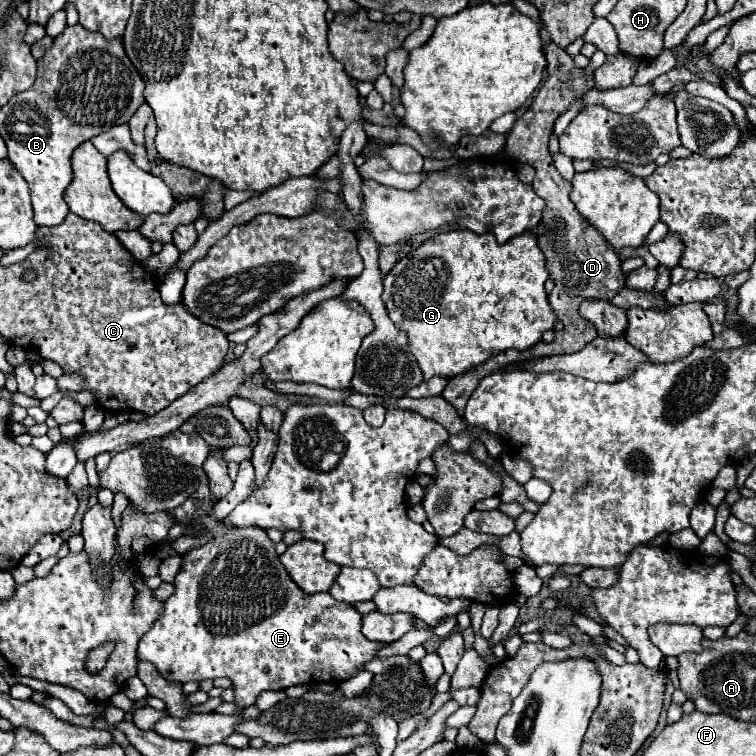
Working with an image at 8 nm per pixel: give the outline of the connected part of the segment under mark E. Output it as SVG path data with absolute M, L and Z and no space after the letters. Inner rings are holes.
M201 477L201 485L199 489L183 503L179 505L177 509L173 509L171 513L177 517L177 523L193 523L195 525L195 531L191 531L191 535L199 535L199 533L213 533L213 541L209 541L207 545L199 547L199 549L191 549L185 557L183 557L183 569L177 573L175 577L175 593L165 601L165 609L163 609L163 615L155 621L153 629L149 633L145 633L139 641L139 649L137 649L137 657L141 661L149 661L157 667L157 671L169 679L169 681L177 681L177 683L187 683L187 681L201 681L201 679L215 679L215 677L229 677L233 681L233 689L235 689L235 703L243 705L243 707L249 707L255 703L257 695L261 691L267 691L267 689L287 689L287 687L293 687L293 685L309 685L309 683L315 683L315 681L331 681L331 683L341 683L349 677L355 677L357 671L363 671L365 663L369 663L371 659L375 659L379 655L379 651L387 645L387 643L375 643L375 641L369 641L361 635L361 615L357 613L357 609L353 605L347 605L347 603L341 603L341 601L335 601L329 593L315 593L315 595L307 595L303 589L299 589L289 573L285 571L285 567L281 565L279 561L279 555L275 553L275 543L271 543L271 539L265 535L263 529L259 527L247 527L247 529L225 529L221 521L215 521L209 517L209 511L213 507L213 501L215 497L211 495L209 491L209 483L207 483L207 477ZM195 499L201 501L201 505L197 507L195 505Z

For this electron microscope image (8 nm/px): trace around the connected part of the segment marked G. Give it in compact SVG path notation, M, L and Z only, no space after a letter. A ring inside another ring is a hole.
M455 229L431 237L401 257L383 279L383 301L391 321L407 333L409 349L423 371L423 379L429 381L433 375L455 377L465 373L505 349L523 351L539 343L543 333L555 325L555 315L543 289L547 277L545 257L533 233L525 231L499 245L491 233L477 235L467 229Z

